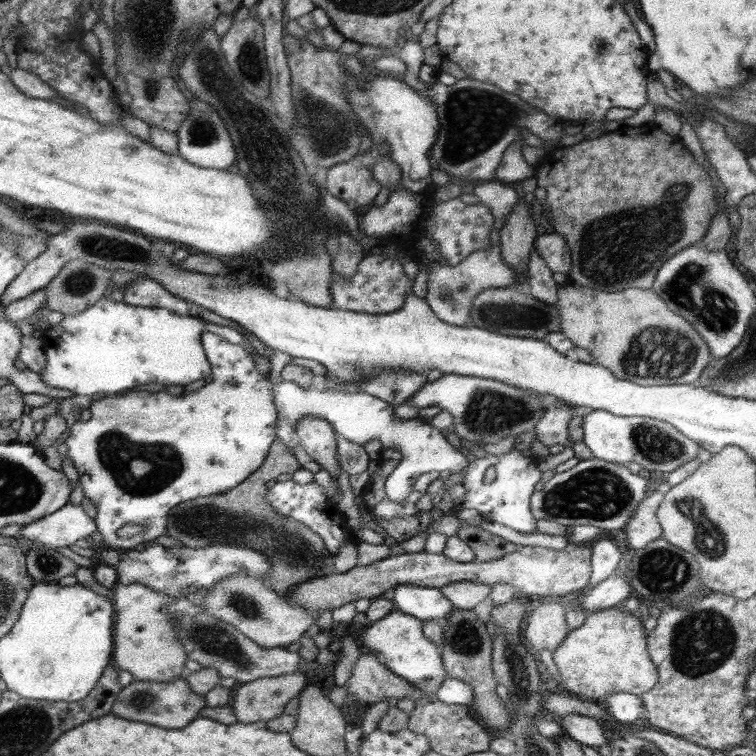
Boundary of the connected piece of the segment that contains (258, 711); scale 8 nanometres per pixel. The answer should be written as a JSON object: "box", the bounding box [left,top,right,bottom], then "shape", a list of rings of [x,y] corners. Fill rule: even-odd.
{"box":[232,673,307,724],"shape":[[[302,673],[268,676],[242,683],[232,702],[234,716],[244,724],[281,716],[284,705],[298,697],[307,683]]]}

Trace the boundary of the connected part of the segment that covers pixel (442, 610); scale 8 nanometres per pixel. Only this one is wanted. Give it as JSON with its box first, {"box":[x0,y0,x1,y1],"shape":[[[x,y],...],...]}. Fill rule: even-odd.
{"box":[389,584,454,622],"shape":[[[398,584],[389,597],[396,610],[414,616],[420,622],[442,622],[454,610],[452,604],[436,588]]]}

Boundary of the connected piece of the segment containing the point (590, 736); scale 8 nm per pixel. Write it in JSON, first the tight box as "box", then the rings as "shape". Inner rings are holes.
{"box":[560,714,608,749],"shape":[[[570,714],[569,716],[562,717],[560,725],[565,730],[565,734],[580,745],[587,744],[598,749],[603,744],[608,744],[606,730],[590,716]]]}

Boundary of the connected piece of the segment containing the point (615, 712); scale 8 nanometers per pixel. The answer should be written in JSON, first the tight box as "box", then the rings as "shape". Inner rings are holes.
{"box":[599,692,644,724],"shape":[[[616,692],[599,701],[605,712],[618,722],[632,724],[644,717],[644,706],[638,695]]]}

